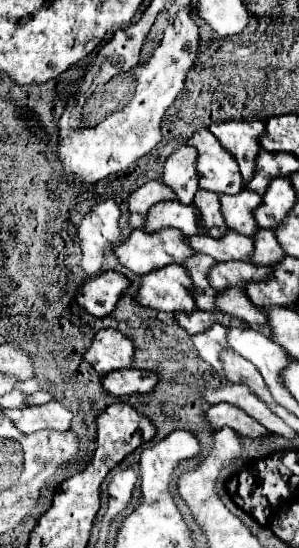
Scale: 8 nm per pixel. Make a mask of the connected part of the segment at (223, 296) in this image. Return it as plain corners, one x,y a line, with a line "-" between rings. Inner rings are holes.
234,287
234,289
226,289
218,293
218,311
228,313
236,319
242,319
250,325
250,329
266,337
272,337
272,329
270,329
266,313
250,301
250,297
244,293
242,287

